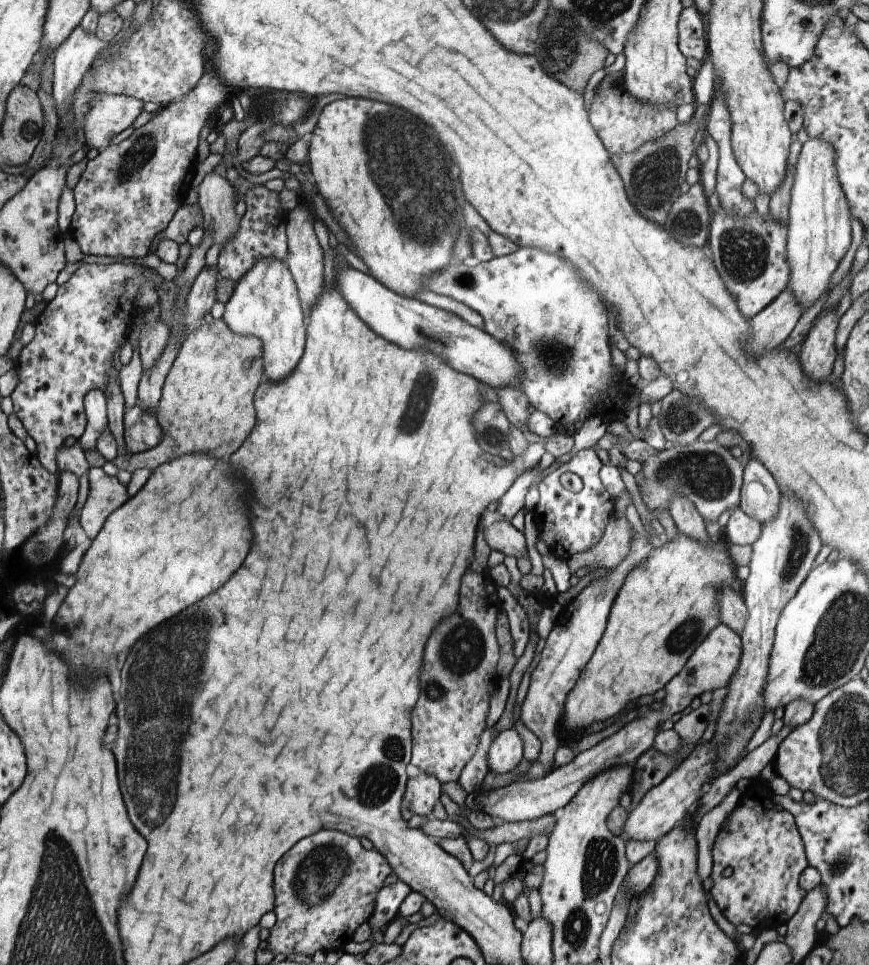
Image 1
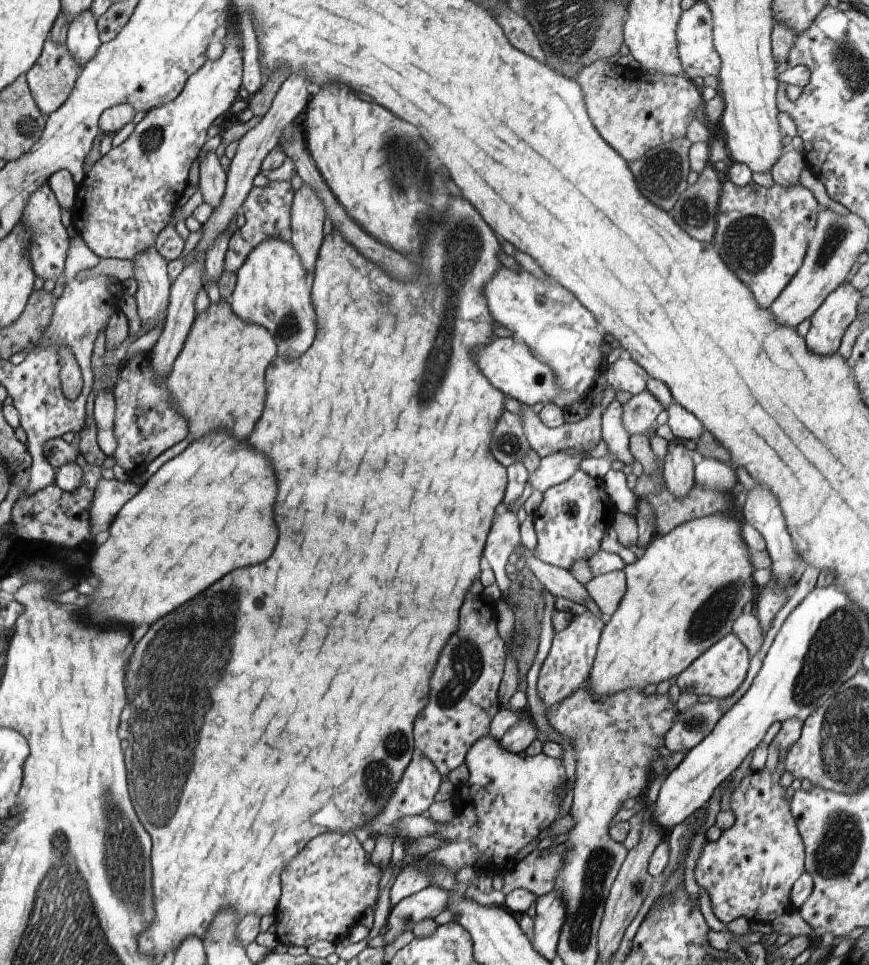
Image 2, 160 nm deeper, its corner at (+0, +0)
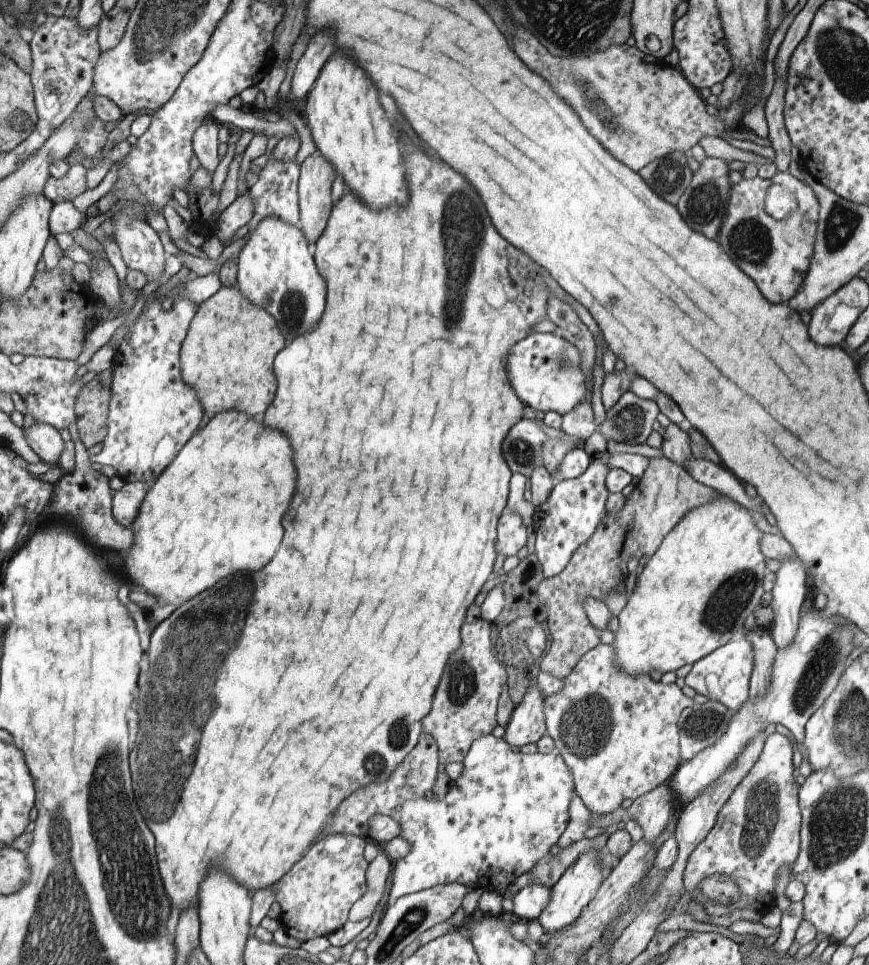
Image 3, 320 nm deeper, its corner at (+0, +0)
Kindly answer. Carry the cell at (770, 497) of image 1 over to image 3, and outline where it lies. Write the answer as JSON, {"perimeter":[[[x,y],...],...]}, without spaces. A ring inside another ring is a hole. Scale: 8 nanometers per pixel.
{"perimeter":[[[792,555],[780,558],[781,566],[776,571],[776,582],[771,595],[770,607],[774,612],[774,621],[769,628],[771,637],[778,648],[789,647],[794,640],[801,618],[800,610],[808,595],[808,578],[800,559]]]}

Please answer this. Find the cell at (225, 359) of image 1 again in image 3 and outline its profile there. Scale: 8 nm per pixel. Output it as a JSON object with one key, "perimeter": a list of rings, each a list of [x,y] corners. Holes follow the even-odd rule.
{"perimeter":[[[237,284],[222,286],[215,295],[205,300],[200,305],[197,316],[193,318],[181,346],[181,375],[188,386],[194,386],[194,390],[198,390],[198,398],[202,398],[202,406],[206,406],[206,422],[218,412],[222,413],[230,408],[238,408],[248,412],[250,416],[262,418],[276,392],[276,375],[272,372],[272,362],[284,346],[285,335],[277,319],[265,308],[250,302]]]}

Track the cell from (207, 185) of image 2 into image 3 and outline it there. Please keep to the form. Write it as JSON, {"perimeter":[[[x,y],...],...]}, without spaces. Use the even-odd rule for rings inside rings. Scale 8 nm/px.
{"perimeter":[[[210,118],[198,128],[194,137],[195,155],[199,158],[201,165],[212,173],[216,170],[221,159],[218,153],[220,127],[216,120]]]}

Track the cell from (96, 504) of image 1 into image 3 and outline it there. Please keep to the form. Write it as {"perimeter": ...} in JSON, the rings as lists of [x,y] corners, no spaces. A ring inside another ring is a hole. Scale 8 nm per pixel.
{"perimeter":[[[137,482],[126,483],[119,491],[116,491],[112,497],[112,510],[115,519],[123,527],[130,528],[136,522],[149,489],[147,484]]]}

